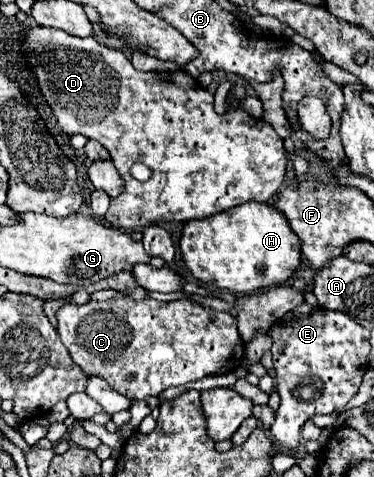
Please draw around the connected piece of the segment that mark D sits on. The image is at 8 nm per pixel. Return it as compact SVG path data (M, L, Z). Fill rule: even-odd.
M24 27L16 33L20 57L32 71L40 93L56 115L66 135L82 133L102 143L110 159L124 179L124 191L110 201L106 221L122 231L138 231L158 223L190 221L210 217L246 201L268 203L280 191L286 179L288 153L282 139L270 123L250 117L242 107L226 105L226 113L218 115L212 107L214 95L200 87L186 71L138 71L120 49L100 45L94 37L74 37L50 27ZM142 161L152 169L152 177L142 183L130 175L130 167Z

